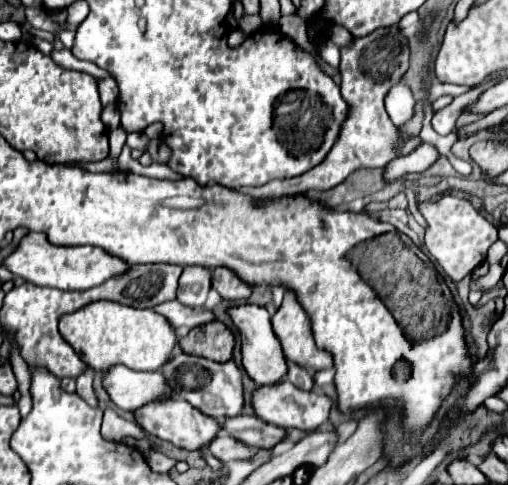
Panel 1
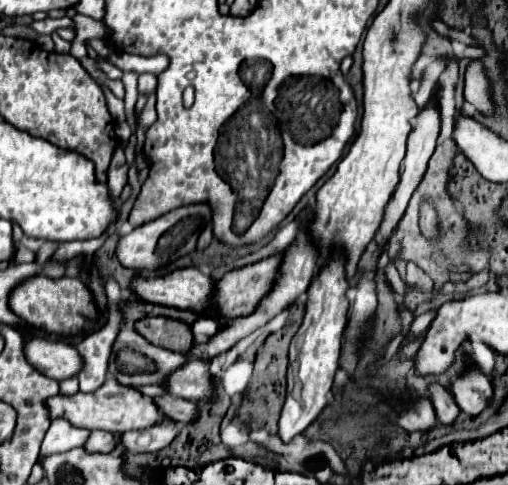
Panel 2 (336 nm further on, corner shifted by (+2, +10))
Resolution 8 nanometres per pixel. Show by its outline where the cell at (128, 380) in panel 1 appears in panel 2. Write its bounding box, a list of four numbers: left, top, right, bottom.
[25,338,83,380]

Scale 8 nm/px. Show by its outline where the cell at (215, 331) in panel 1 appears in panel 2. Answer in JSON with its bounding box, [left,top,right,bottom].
[135,316,193,354]

